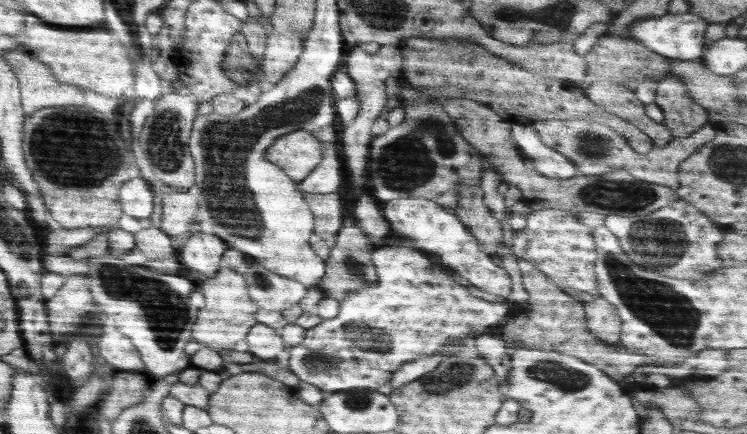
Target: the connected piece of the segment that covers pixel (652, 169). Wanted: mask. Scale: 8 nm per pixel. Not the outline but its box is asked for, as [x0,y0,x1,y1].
[532,119,715,190]

